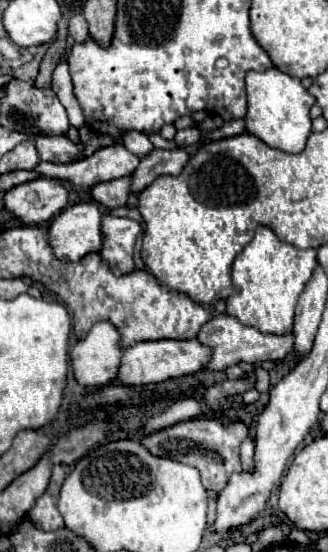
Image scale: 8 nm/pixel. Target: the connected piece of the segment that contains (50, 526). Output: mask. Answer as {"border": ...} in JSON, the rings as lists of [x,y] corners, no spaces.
{"border":[[[54,465],[52,479],[50,479],[46,493],[36,501],[34,509],[30,509],[30,513],[28,513],[28,519],[42,531],[54,531],[54,529],[64,527],[64,521],[56,509],[56,503],[58,503],[58,493],[60,493],[60,487],[62,487],[68,471],[70,471],[68,465]]]}

